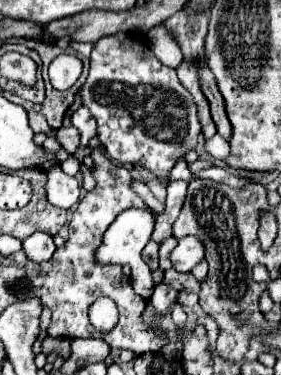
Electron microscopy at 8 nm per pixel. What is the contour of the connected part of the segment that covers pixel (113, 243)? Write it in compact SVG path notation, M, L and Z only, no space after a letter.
M138 208L126 210L110 224L110 228L106 230L106 234L102 238L102 244L96 248L96 254L94 254L96 262L100 262L100 264L128 264L134 270L134 292L138 296L142 296L144 300L148 300L152 296L154 284L152 284L150 268L140 258L140 252L148 244L152 230L154 230L154 218L150 212L138 210Z

